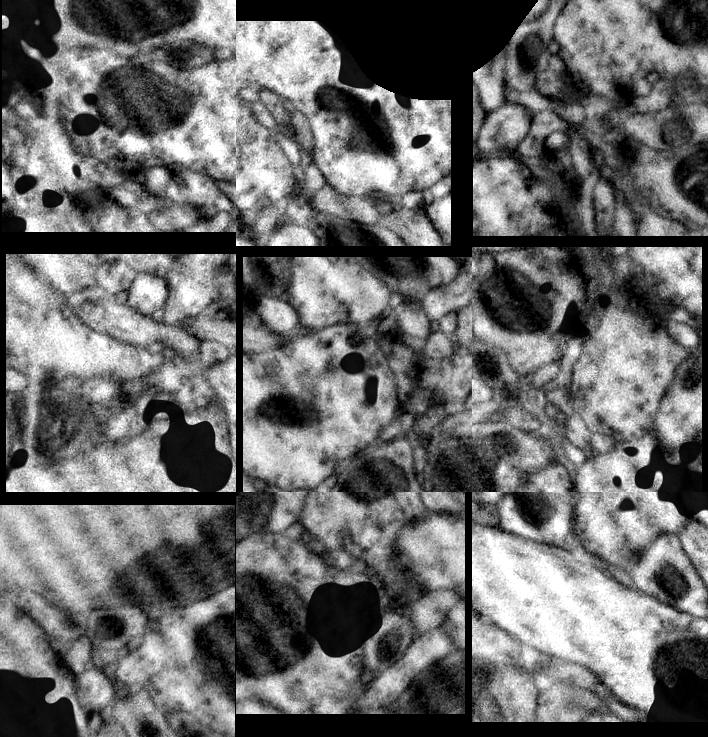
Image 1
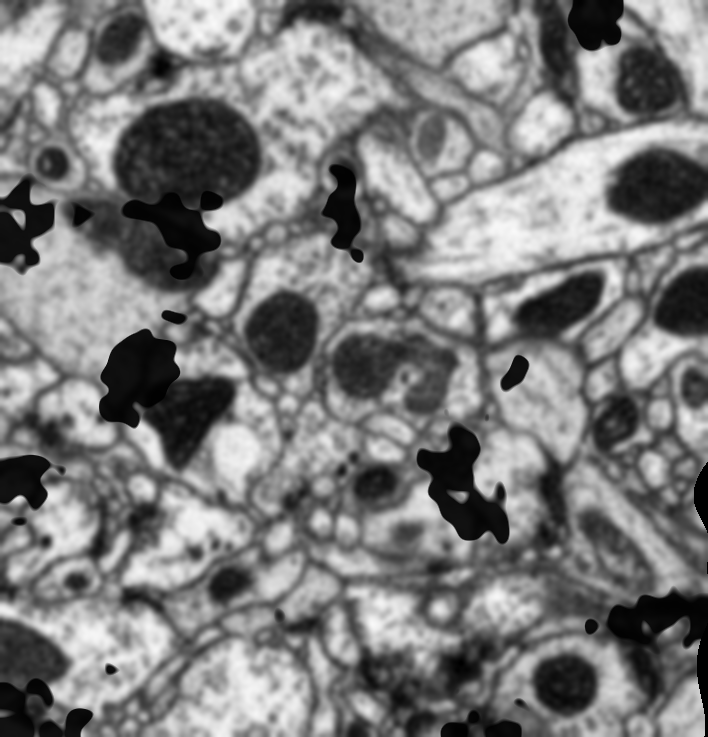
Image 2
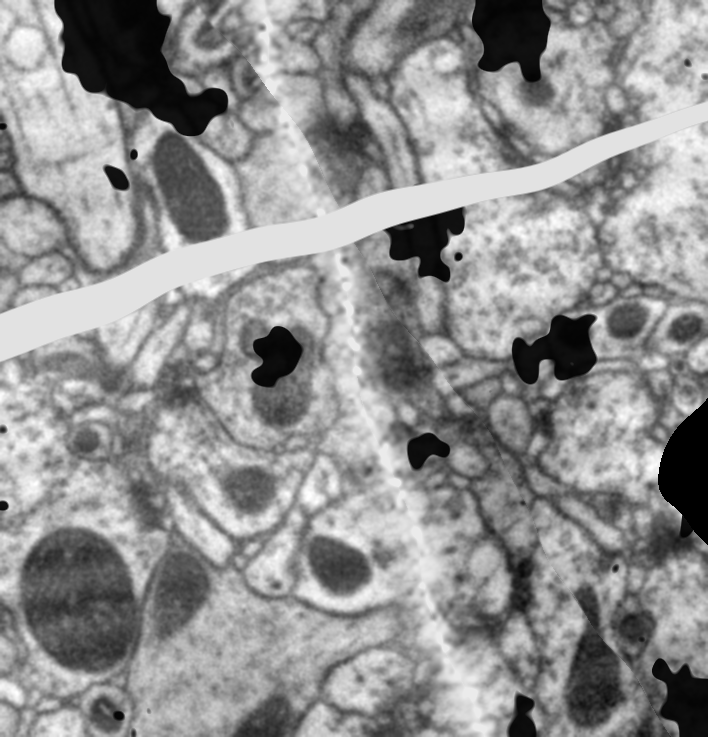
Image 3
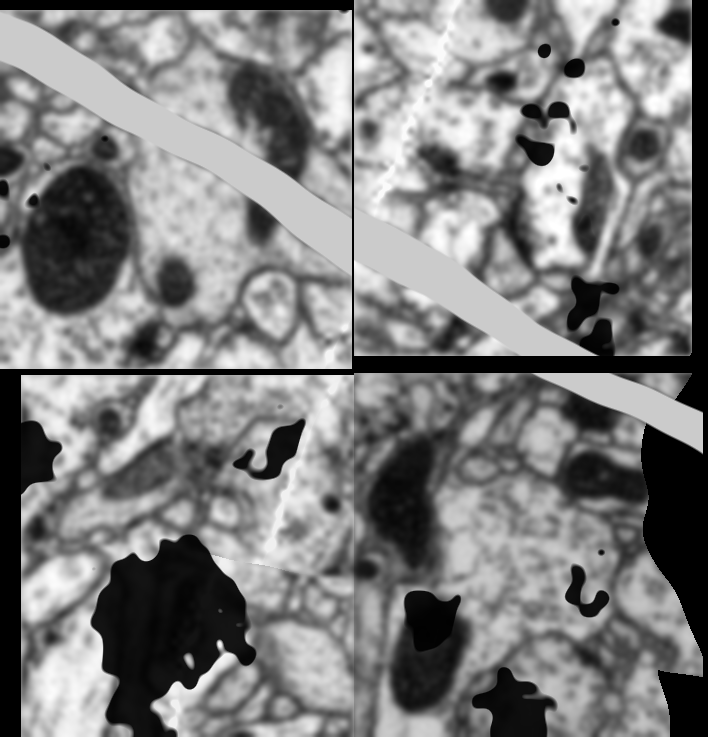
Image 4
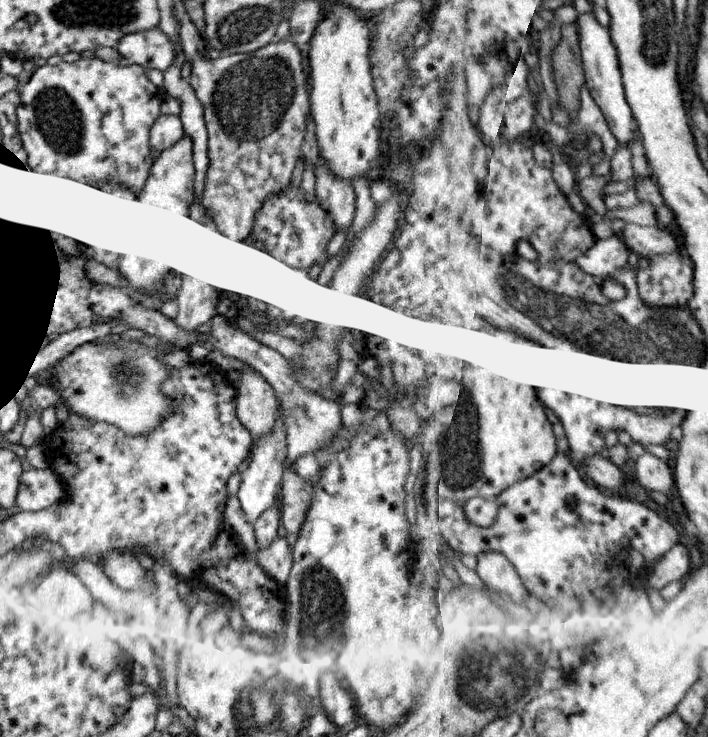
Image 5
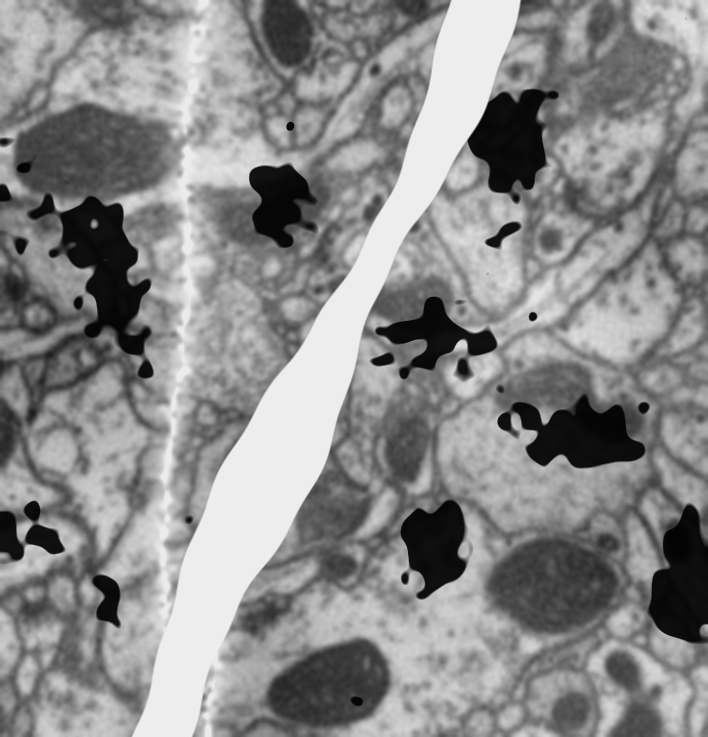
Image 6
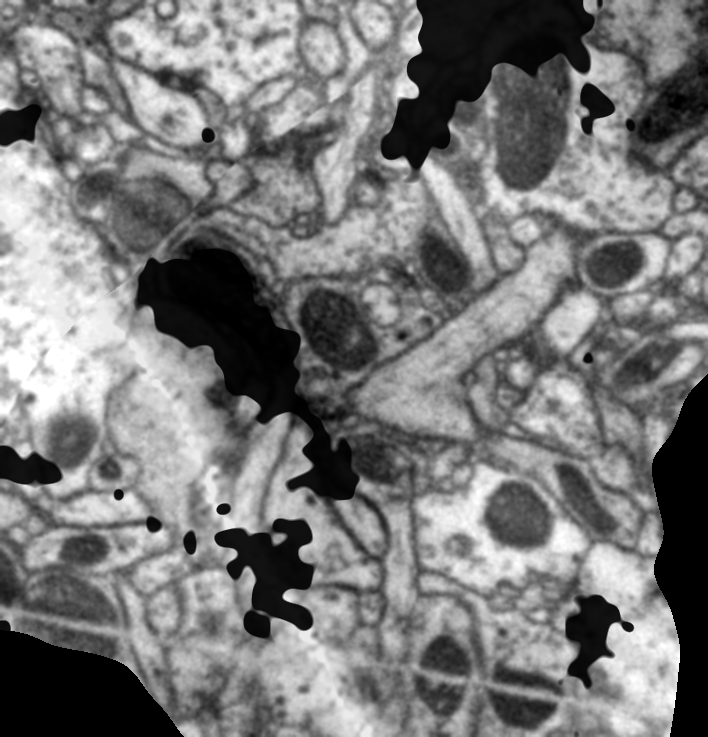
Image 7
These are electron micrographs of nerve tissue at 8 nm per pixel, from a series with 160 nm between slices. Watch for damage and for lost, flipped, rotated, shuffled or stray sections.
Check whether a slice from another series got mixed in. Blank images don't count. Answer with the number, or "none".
5

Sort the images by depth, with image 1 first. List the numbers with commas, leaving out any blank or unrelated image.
1, 2, 3, 4, 6, 7

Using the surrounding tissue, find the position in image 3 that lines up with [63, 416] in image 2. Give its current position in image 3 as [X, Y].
[359, 701]

